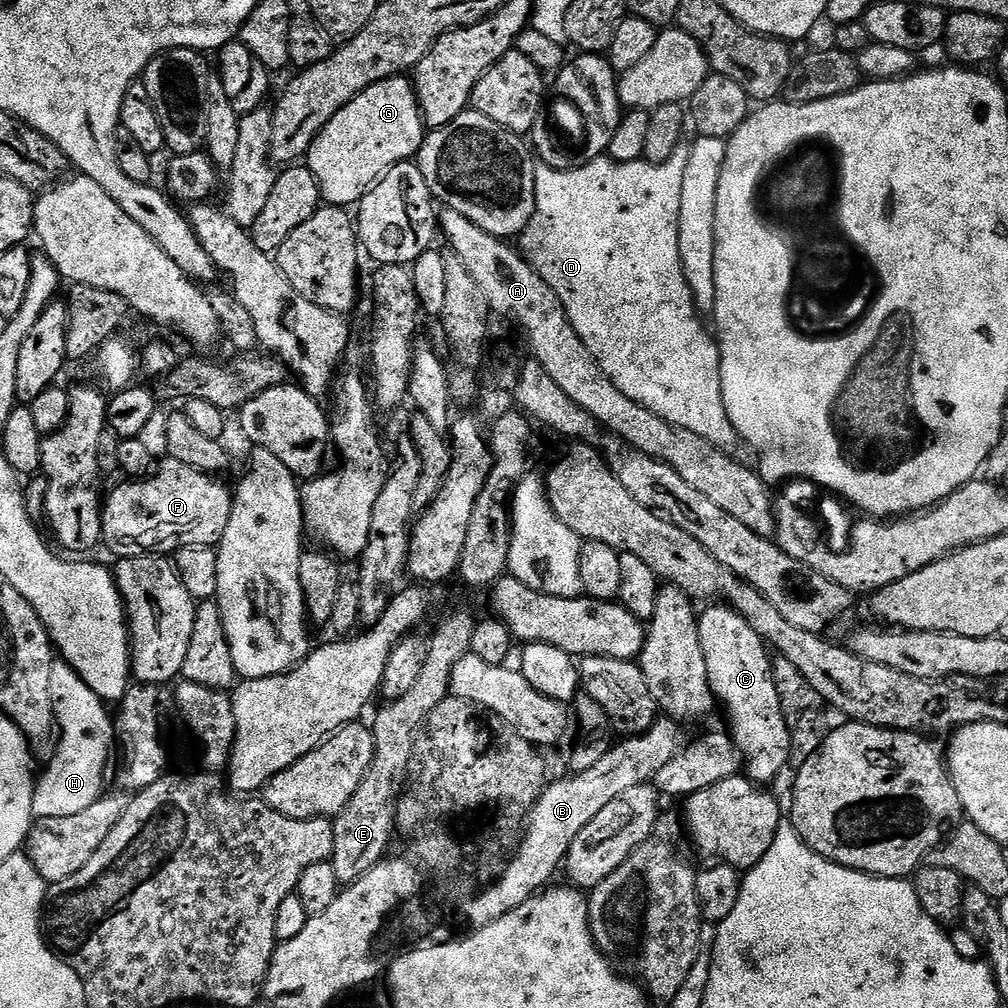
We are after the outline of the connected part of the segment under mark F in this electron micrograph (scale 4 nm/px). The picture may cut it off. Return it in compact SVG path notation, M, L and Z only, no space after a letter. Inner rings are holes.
M164 458L159 461L158 467L147 478L136 478L131 482L124 482L121 488L116 488L112 492L112 497L107 497L104 506L104 535L102 537L103 547L109 548L113 552L113 557L123 558L126 556L141 556L144 552L155 552L157 554L174 554L182 546L213 546L219 545L222 534L226 534L226 526L230 522L230 514L232 513L232 502L234 492L231 487L227 488L223 484L223 479L217 478L215 475L196 470L194 466L186 466L182 462L171 458Z

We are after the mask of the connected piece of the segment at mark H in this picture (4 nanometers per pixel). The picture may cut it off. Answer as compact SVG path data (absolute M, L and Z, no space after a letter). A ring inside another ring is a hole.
M62 658L53 659L50 666L50 698L52 699L52 705L54 706L54 714L56 715L56 727L55 731L60 732L60 741L56 744L56 753L52 756L52 761L48 764L48 769L44 772L44 777L39 777L36 784L36 801L32 807L32 814L36 820L42 818L63 818L70 814L78 814L81 810L87 810L90 806L94 806L94 802L98 802L100 797L105 795L106 787L104 788L104 771L108 768L108 755L114 752L114 741L116 740L116 729L114 727L114 716L110 711L108 713L109 705L105 701L101 700L98 694L94 694L94 690L90 690L90 686L86 686L86 682L82 682L82 678L76 673L72 667L65 662Z

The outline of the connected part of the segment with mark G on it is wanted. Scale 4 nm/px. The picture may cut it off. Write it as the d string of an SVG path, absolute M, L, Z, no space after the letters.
M407 75L391 76L358 94L314 138L306 166L318 182L320 199L328 206L356 206L396 164L411 161L426 135L415 83Z

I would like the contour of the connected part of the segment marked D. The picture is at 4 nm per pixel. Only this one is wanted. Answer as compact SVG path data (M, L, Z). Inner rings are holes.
M681 142L670 158L661 164L649 164L641 158L634 162L618 162L611 158L591 160L580 168L558 170L543 162L536 165L536 209L526 226L526 230L518 237L518 248L525 260L532 265L545 282L558 294L578 338L582 338L584 345L590 350L595 360L600 361L600 369L609 376L634 402L646 406L658 418L670 422L679 428L690 430L702 438L713 442L723 442L725 445L737 443L736 427L730 422L726 414L726 406L722 398L722 382L720 381L720 345L714 339L713 333L704 329L701 313L692 298L692 291L686 282L686 274L682 270L682 258L678 250L678 210L682 202L682 178L686 178L686 166L690 162L691 143Z

